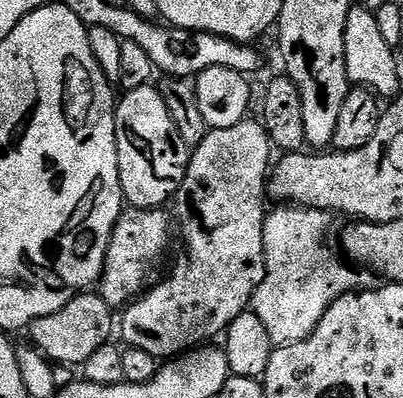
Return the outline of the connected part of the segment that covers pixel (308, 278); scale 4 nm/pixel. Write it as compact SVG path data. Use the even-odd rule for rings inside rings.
M295 205L276 208L267 214L264 223L266 277L257 291L263 305L255 304L252 309L264 327L268 327L270 342L275 347L308 339L308 335L316 331L320 319L324 319L324 311L328 311L336 299L345 293L357 293L371 284L369 272L359 272L353 264L347 263L325 245L332 221L325 210Z

